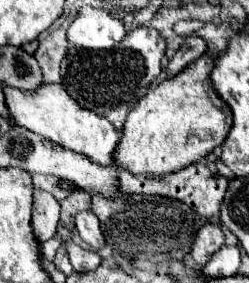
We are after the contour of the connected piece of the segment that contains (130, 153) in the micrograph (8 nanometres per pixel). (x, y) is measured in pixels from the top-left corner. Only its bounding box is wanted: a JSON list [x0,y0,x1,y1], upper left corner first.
[113,57,231,175]

